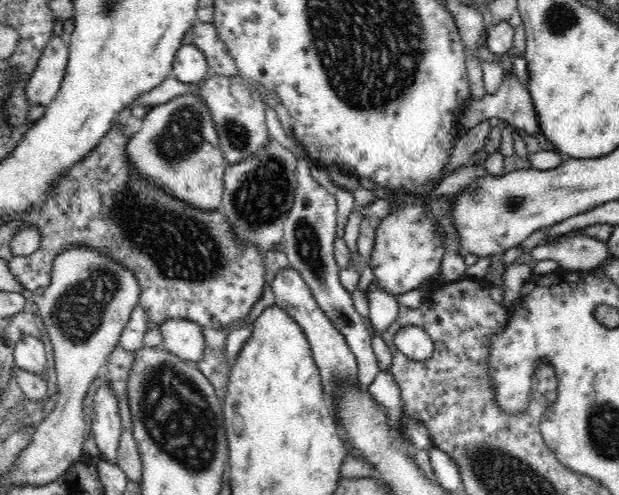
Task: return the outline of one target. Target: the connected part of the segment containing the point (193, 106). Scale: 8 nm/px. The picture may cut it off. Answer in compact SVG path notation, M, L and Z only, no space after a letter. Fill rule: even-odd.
M199 90L198 92L191 91L177 95L164 103L152 106L151 110L140 120L138 130L131 134L127 147L128 159L130 159L131 164L133 164L135 171L142 174L142 176L146 176L148 180L154 180L154 182L158 182L160 186L164 186L164 188L168 190L168 194L172 194L172 196L176 196L176 198L180 198L180 200L186 200L188 204L192 204L192 206L196 206L196 208L202 208L202 210L217 210L221 206L224 190L223 176L228 163L226 159L224 159L224 154L220 149L219 136L214 126L211 112L204 102L204 99L199 95Z

